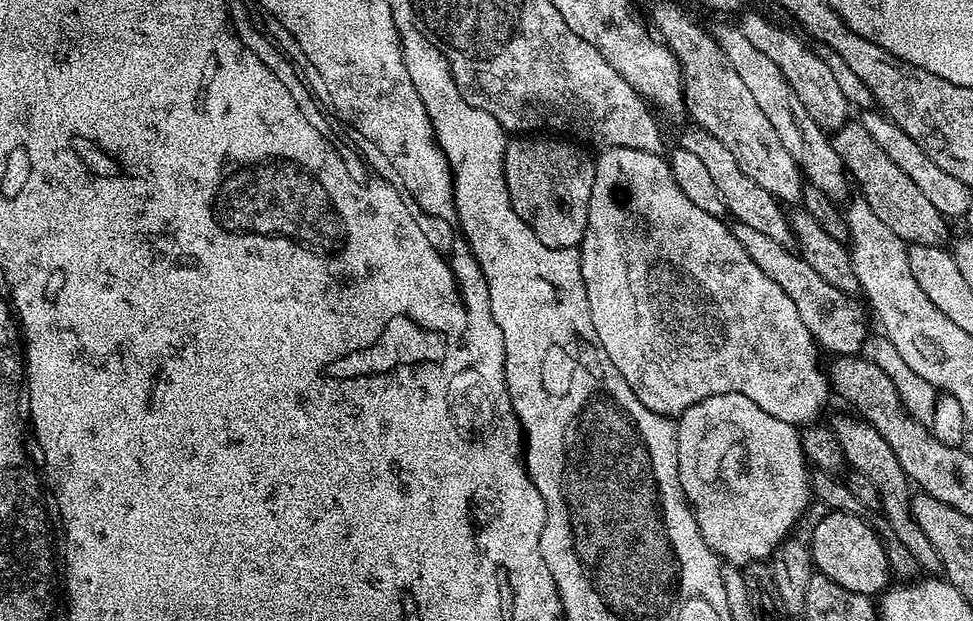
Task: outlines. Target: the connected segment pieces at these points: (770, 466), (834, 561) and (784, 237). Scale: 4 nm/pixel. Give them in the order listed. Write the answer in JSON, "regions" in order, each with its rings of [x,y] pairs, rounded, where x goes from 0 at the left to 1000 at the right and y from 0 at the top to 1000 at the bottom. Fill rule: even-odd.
{"regions":[[[[734,634],[700,663],[694,686],[697,770],[724,876],[741,903],[757,911],[788,903],[793,887],[811,868],[810,855],[832,807],[832,749],[826,738],[819,684],[787,667],[767,634]]],[[[848,823],[848,831],[835,850],[835,905],[844,928],[861,937],[875,953],[903,961],[914,945],[915,923],[906,873],[892,839],[876,826]]],[[[710,205],[700,216],[697,225],[698,237],[709,242],[709,248],[717,248],[717,254],[721,254],[730,288],[734,300],[738,300],[738,312],[742,312],[742,325],[746,325],[747,346],[753,348],[751,353],[757,361],[766,361],[782,377],[787,377],[787,383],[795,383],[795,390],[813,395],[816,382],[807,330],[795,320],[791,306],[783,306],[783,300],[775,293],[775,287],[768,283],[758,267],[758,254],[754,254],[754,248],[750,248],[750,242],[746,242],[746,235],[738,229],[738,222],[731,219],[724,206]]]]}

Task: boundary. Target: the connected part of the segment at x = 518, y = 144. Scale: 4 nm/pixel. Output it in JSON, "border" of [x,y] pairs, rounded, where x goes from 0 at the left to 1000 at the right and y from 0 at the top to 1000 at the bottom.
{"border":[[[534,216],[523,224],[518,243],[518,285],[524,325],[532,351],[549,370],[557,396],[593,398],[598,390],[604,356],[613,259],[583,224],[550,225],[547,219],[550,217]]]}

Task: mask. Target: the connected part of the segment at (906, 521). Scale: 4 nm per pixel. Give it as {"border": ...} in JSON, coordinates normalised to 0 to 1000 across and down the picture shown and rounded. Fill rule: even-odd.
{"border":[[[875,668],[859,670],[853,676],[855,700],[858,702],[861,718],[865,725],[871,752],[875,758],[883,760],[887,771],[896,778],[898,789],[902,789],[903,823],[914,837],[916,849],[923,860],[924,871],[935,886],[936,897],[943,905],[946,916],[954,924],[965,923],[967,913],[964,886],[960,886],[956,866],[952,866],[952,860],[948,860],[948,847],[943,847],[943,841],[939,834],[937,826],[939,792],[923,738],[919,738],[919,725],[915,725],[915,712],[911,712],[911,705],[906,705],[906,699],[902,699],[902,692],[897,683],[892,681],[883,668]]]}

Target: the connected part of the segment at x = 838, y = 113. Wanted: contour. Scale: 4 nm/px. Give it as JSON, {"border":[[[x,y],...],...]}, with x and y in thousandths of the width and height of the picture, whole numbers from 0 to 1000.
{"border":[[[766,18],[760,27],[758,43],[763,55],[767,55],[767,63],[771,66],[791,100],[795,100],[804,113],[808,132],[812,132],[812,145],[820,151],[820,164],[828,171],[832,190],[841,196],[841,203],[848,209],[858,209],[869,198],[873,198],[874,169],[869,151],[865,151],[865,143],[857,127],[857,119],[853,114],[853,106],[849,106],[846,89],[840,87],[825,71],[827,66],[821,56],[817,58],[808,45],[801,45],[793,32],[788,32],[781,19]]]}

